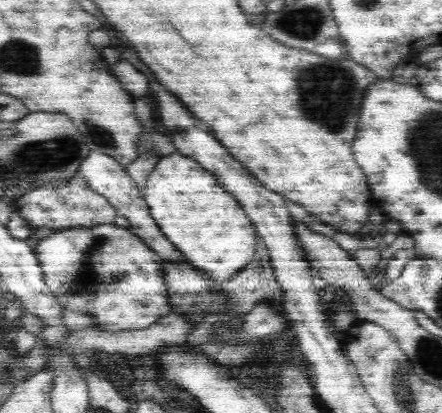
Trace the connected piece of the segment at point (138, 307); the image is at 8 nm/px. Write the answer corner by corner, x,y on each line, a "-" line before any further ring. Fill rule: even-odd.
101,224
80,233
53,234
39,243
39,252
38,261
47,285
64,309
90,311
96,315
103,331
149,327
169,314
169,304
165,303
165,282
161,279
161,270
157,269
160,257
128,227

